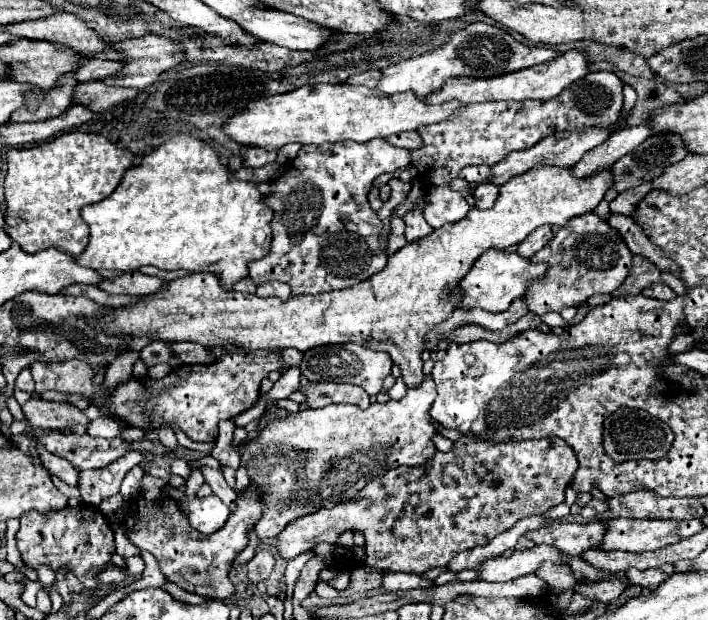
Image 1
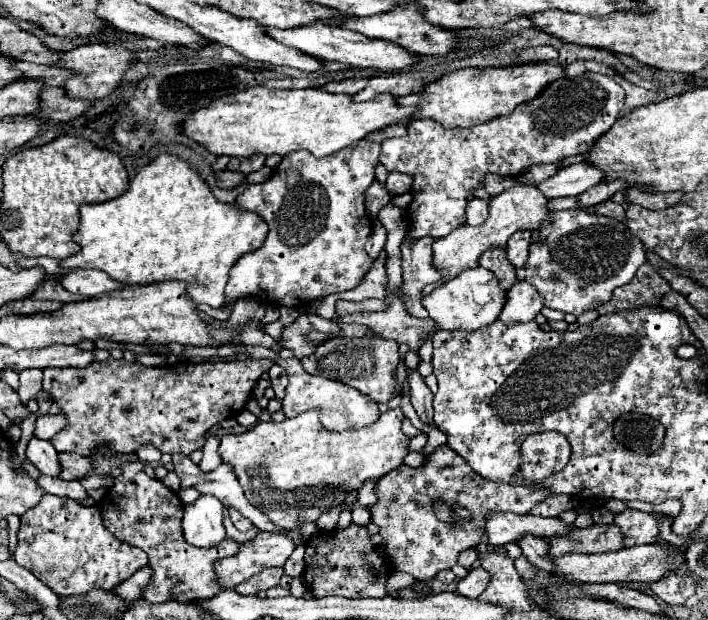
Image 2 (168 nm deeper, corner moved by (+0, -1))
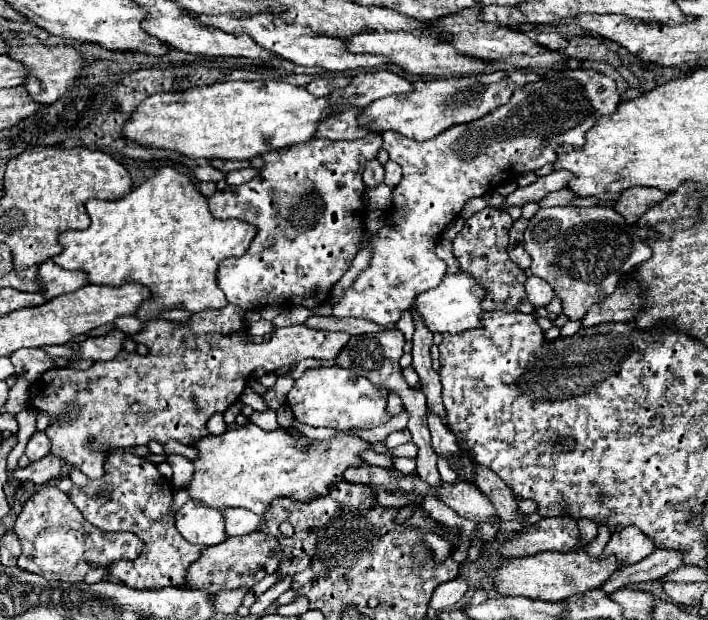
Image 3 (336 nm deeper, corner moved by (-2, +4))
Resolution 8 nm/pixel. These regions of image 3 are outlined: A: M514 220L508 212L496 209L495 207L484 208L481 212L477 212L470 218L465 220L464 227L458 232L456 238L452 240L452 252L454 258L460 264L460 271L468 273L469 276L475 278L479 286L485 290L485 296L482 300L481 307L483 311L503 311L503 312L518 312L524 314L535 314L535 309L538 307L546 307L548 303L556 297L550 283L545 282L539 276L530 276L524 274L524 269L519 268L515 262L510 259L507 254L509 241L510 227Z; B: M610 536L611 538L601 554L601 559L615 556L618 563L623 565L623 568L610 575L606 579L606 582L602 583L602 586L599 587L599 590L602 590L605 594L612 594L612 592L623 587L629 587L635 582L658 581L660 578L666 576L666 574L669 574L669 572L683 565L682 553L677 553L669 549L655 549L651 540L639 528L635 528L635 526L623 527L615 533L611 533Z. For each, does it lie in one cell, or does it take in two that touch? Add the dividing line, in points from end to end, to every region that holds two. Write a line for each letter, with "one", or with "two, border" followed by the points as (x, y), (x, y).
A: two, border (527, 278), (524, 288), (526, 296), (534, 309)
B: two, border (654, 548), (646, 557), (633, 564), (625, 564), (623, 566)

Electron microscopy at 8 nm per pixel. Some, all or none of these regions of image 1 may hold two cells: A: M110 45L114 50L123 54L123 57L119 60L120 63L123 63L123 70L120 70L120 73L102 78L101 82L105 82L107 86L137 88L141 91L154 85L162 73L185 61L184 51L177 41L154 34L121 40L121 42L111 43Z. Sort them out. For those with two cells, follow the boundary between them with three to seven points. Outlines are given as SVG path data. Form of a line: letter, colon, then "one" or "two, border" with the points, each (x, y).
A: one

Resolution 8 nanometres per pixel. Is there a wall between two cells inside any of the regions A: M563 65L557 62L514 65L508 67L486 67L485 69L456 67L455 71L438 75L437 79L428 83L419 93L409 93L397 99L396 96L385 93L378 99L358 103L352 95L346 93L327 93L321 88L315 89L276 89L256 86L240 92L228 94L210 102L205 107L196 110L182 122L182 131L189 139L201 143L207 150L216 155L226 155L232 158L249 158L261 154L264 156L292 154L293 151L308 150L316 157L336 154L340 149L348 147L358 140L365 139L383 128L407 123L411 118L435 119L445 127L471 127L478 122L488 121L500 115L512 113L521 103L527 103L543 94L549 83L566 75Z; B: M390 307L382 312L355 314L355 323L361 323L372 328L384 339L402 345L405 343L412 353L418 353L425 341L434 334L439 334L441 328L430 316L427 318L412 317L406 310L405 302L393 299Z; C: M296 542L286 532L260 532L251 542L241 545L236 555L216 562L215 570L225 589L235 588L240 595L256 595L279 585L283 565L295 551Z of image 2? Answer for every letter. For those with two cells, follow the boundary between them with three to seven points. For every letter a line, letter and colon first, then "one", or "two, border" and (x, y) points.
A: two, border (398, 99), (403, 105), (414, 105), (416, 107), (417, 110), (412, 115), (413, 117)
B: one
C: two, border (282, 567), (267, 566), (262, 568), (248, 578), (245, 578), (235, 588)

